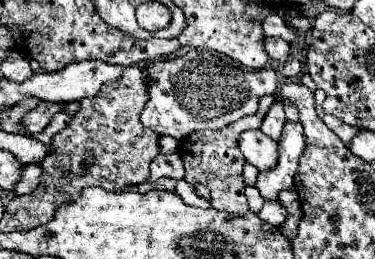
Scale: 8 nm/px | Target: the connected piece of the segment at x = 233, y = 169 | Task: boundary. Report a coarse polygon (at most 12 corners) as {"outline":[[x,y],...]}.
{"outline":[[275,99],[222,130],[183,139],[185,181],[211,191],[211,205],[247,213],[239,133],[259,129]]}

